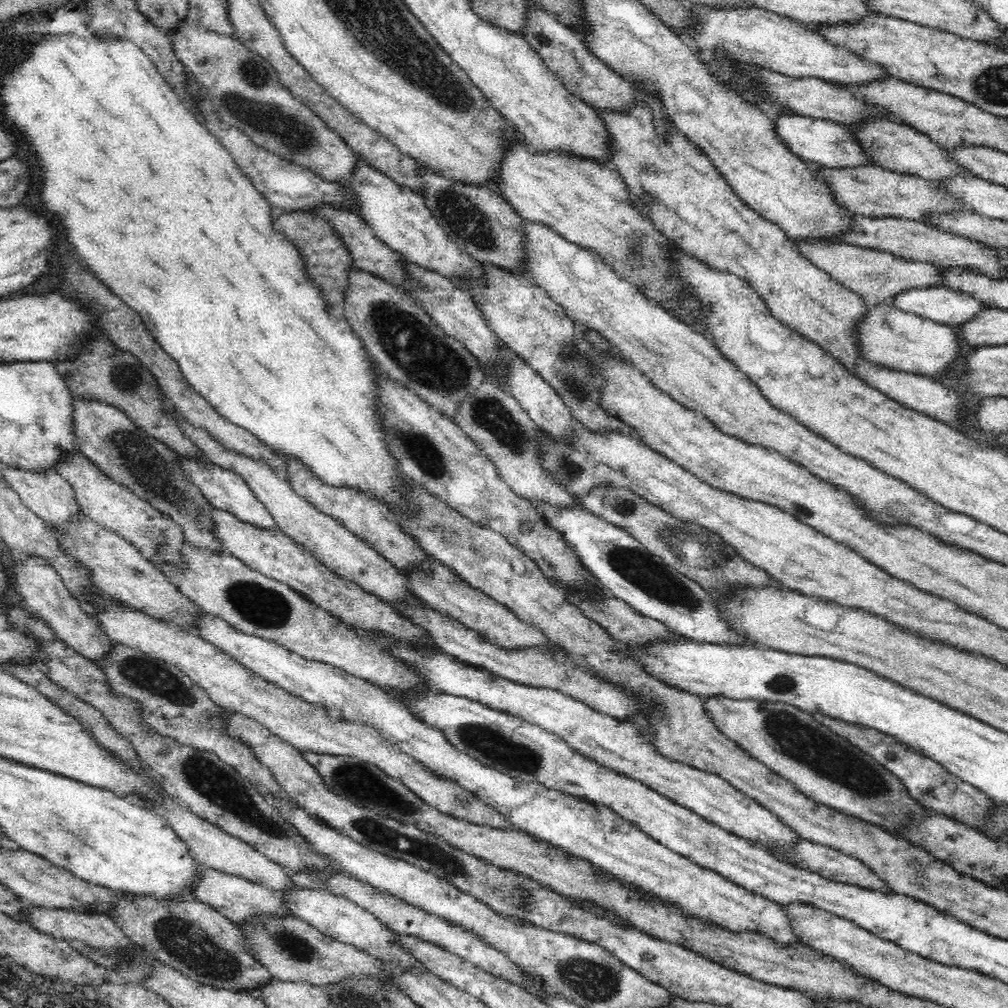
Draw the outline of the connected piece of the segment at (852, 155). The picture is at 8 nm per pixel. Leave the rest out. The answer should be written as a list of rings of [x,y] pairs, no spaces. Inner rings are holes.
[[[777,112],[774,120],[774,134],[790,151],[806,162],[822,164],[828,168],[844,168],[844,166],[858,166],[858,164],[871,164],[862,151],[860,142],[857,142],[850,131],[841,123],[833,120],[802,116],[800,114]]]

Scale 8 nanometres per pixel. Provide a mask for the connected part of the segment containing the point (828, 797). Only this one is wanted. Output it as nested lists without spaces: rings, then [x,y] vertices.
[[[724,697],[704,698],[704,703],[708,716],[730,740],[778,776],[790,781],[794,788],[813,801],[836,808],[850,816],[858,816],[893,834],[902,828],[902,822],[906,822],[906,818],[924,812],[924,806],[908,794],[896,775],[883,768],[850,741],[820,724],[809,712],[782,702],[739,701]]]

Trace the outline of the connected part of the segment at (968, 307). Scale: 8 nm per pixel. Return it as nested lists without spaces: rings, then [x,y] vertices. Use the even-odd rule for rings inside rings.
[[[940,287],[910,288],[890,299],[898,310],[951,326],[970,320],[986,307],[972,296]]]

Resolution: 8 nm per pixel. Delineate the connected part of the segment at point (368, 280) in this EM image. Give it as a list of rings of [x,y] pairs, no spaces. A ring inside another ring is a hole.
[[[350,266],[346,270],[344,318],[361,339],[368,355],[379,370],[392,380],[405,384],[430,406],[447,417],[454,416],[466,392],[487,382],[476,356],[460,341],[438,327],[422,307],[402,295],[398,287],[375,277],[372,273]]]

